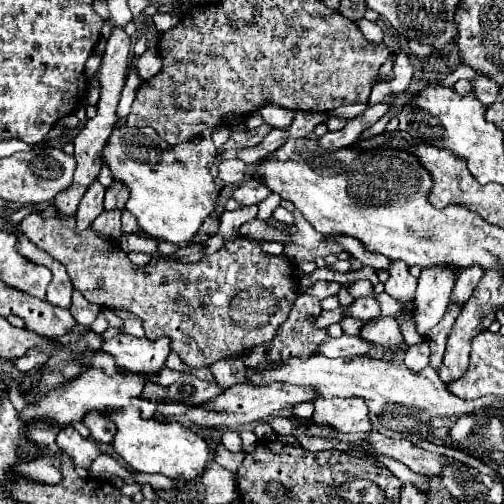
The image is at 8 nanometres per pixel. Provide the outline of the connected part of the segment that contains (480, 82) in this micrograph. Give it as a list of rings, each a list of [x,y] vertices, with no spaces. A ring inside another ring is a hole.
[[[471,78],[471,84],[473,84],[473,96],[485,106],[491,106],[497,100],[499,86],[495,86],[495,82],[489,82],[489,78]]]

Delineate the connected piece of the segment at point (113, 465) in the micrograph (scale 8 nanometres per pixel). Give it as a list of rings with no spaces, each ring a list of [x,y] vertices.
[[[100,455],[93,461],[89,469],[90,477],[109,478],[113,475],[120,477],[127,484],[135,483],[134,473],[122,467],[111,455]]]

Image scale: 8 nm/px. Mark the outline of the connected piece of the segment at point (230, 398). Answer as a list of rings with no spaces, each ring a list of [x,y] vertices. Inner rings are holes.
[[[235,384],[223,394],[215,396],[213,400],[195,406],[187,410],[187,420],[195,426],[203,428],[237,428],[243,424],[249,424],[253,420],[267,420],[269,416],[279,416],[285,410],[293,408],[299,402],[307,402],[313,398],[313,390],[305,390],[301,386],[281,386],[281,384],[271,384],[271,386],[251,386],[251,384]]]

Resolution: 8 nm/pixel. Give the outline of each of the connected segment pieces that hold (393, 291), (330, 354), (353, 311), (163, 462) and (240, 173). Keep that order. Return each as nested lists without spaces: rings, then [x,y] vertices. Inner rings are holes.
[[[393,262],[389,268],[389,280],[385,284],[385,292],[395,298],[399,304],[411,302],[415,298],[415,288],[417,288],[417,278],[409,274],[409,268],[405,262]]]
[[[341,336],[341,338],[329,338],[319,346],[319,354],[325,354],[327,358],[339,358],[339,356],[359,356],[369,354],[373,348],[371,342],[363,340],[361,336]]]
[[[359,298],[347,308],[347,312],[349,312],[349,316],[359,318],[363,322],[369,322],[369,320],[381,316],[381,310],[379,310],[379,304],[375,298]]]
[[[125,408],[109,414],[117,424],[113,438],[115,452],[129,464],[129,468],[147,474],[163,474],[173,480],[191,482],[201,476],[209,462],[209,446],[191,428],[181,424],[165,424],[157,420],[143,420],[137,408]]]
[[[225,160],[219,164],[219,180],[225,184],[241,184],[245,178],[245,164],[241,160]]]

